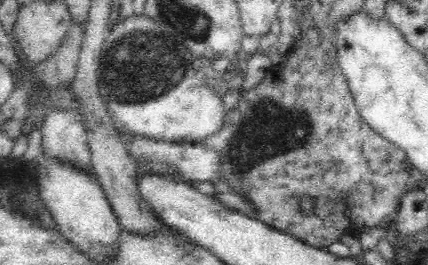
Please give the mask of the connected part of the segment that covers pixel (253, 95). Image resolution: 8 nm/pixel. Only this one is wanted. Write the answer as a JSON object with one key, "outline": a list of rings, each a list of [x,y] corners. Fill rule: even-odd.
{"outline":[[[312,24],[301,36],[296,46],[286,55],[287,62],[283,65],[272,65],[266,70],[263,80],[260,80],[253,88],[249,90],[242,90],[240,99],[234,107],[227,111],[223,119],[222,127],[217,131],[207,136],[201,142],[209,148],[212,148],[218,154],[220,164],[220,175],[222,180],[229,184],[231,190],[241,194],[243,199],[246,199],[249,204],[253,205],[255,213],[257,213],[256,220],[262,221],[264,224],[279,230],[280,232],[287,232],[295,236],[307,245],[325,249],[326,246],[340,241],[341,237],[345,235],[347,230],[365,230],[369,228],[376,228],[382,226],[386,219],[390,219],[396,215],[400,209],[401,198],[410,190],[412,185],[411,174],[407,169],[407,153],[401,150],[397,145],[391,141],[384,139],[383,136],[377,134],[363,121],[353,95],[349,91],[349,83],[343,75],[343,69],[339,65],[339,57],[335,48],[330,52],[326,52],[321,47],[321,40],[319,39],[319,32],[315,24]],[[301,198],[315,198],[316,214],[314,216],[304,216],[299,207]]]}

